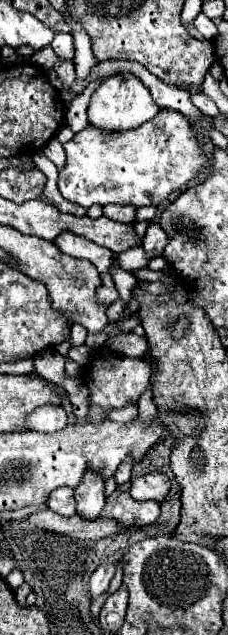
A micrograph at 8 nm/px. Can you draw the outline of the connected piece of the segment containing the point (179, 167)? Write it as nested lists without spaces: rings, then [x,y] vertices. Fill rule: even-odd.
[[[160,110],[154,120],[144,122],[136,130],[126,130],[118,134],[106,134],[94,126],[88,126],[82,132],[74,134],[74,138],[66,144],[66,158],[66,166],[60,168],[58,190],[66,200],[84,208],[90,208],[92,204],[160,204],[164,198],[178,192],[188,180],[192,180],[204,166],[208,166],[208,160],[202,156],[202,150],[198,148],[196,134],[190,128],[188,118],[176,110]]]

